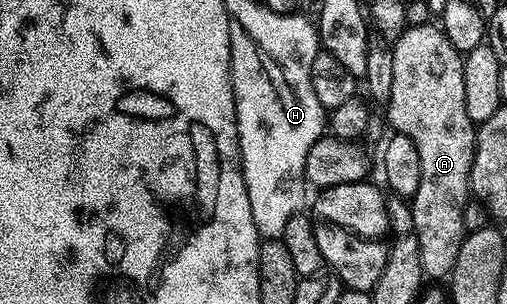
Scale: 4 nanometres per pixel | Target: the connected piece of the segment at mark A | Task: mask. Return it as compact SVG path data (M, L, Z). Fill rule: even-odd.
M436 24L408 26L394 42L391 52L394 56L394 84L386 103L386 122L395 133L414 140L418 160L422 160L422 180L418 192L410 199L412 230L418 236L418 256L429 279L447 279L454 268L454 260L458 260L458 248L462 248L466 233L464 209L470 201L470 172L476 151L477 123L472 122L466 113L466 84L462 84L464 60L461 51L450 44L443 29Z

